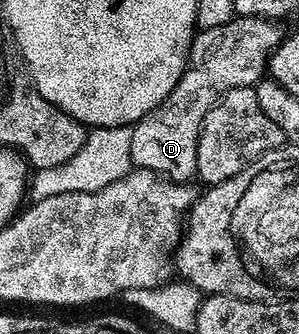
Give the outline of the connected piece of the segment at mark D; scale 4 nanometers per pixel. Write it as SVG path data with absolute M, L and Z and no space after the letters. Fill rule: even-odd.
M235 16L222 27L200 29L188 50L188 66L174 91L164 102L132 126L130 155L135 168L156 173L175 182L191 182L196 177L196 144L200 124L210 107L231 89L255 86L265 76L269 56L280 46L282 32L275 20L266 17Z

